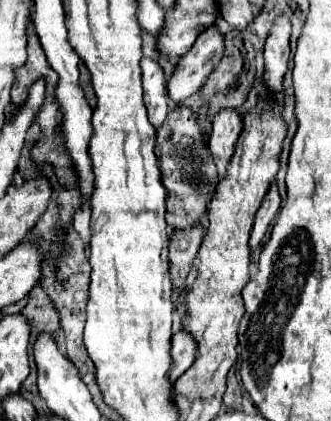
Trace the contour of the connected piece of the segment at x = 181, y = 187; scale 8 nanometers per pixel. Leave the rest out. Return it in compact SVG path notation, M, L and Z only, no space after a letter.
M179 105L171 109L167 113L165 125L157 129L157 159L161 169L161 181L167 189L165 223L171 229L187 229L187 225L197 225L197 221L203 221L219 177L215 173L211 151L203 143L203 133L199 133L195 113L189 107Z

